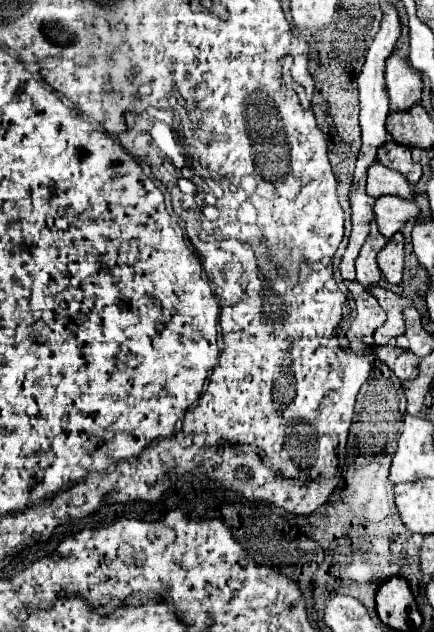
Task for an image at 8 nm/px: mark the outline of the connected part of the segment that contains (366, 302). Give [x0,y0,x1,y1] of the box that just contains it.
[345,282,387,346]

